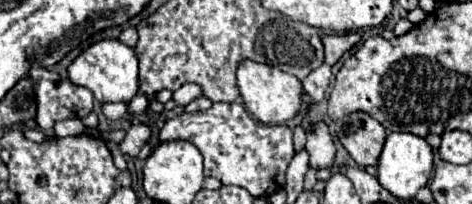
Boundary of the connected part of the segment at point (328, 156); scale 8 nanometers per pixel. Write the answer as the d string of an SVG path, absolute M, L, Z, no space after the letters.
M317 124L309 134L307 134L307 152L311 156L309 164L311 168L329 168L333 166L335 158L335 146L331 140L331 134L325 124Z

